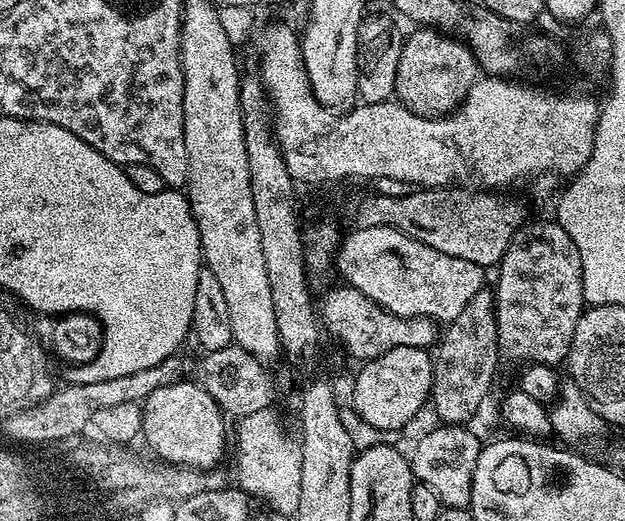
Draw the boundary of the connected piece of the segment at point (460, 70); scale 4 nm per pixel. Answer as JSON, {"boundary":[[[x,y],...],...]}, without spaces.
{"boundary":[[[431,27],[413,28],[413,33],[408,33],[403,38],[401,59],[398,60],[397,81],[395,87],[395,100],[405,105],[414,115],[423,117],[446,117],[453,109],[459,106],[465,95],[471,91],[478,80],[478,66],[476,57],[463,41]]]}

